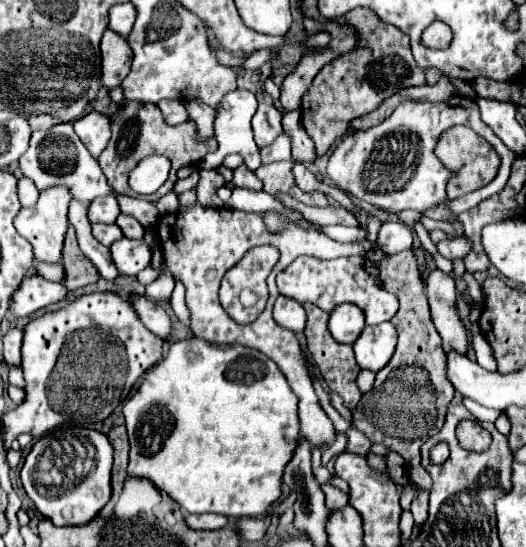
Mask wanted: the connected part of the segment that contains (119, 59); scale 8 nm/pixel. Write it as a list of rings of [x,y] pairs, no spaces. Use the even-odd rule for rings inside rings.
[[[105,31],[101,39],[101,85],[107,89],[119,87],[131,67],[131,49],[121,35]]]

